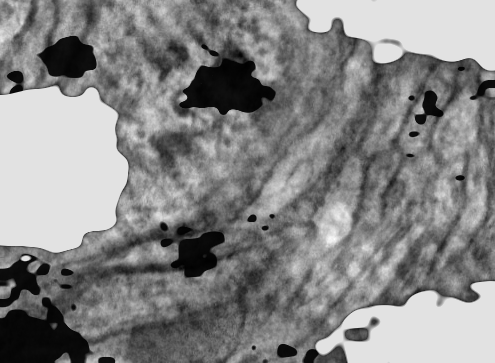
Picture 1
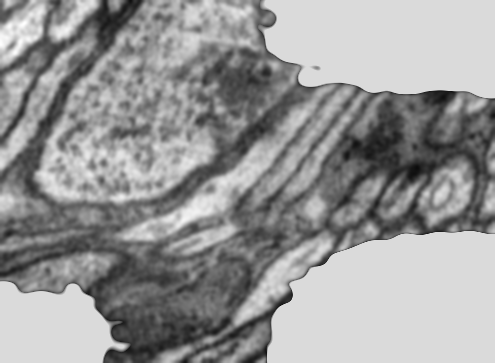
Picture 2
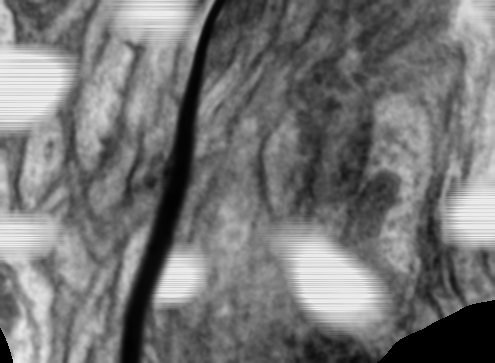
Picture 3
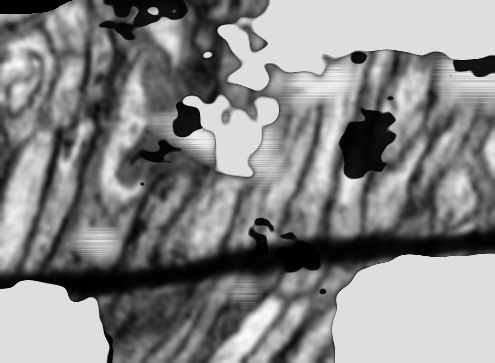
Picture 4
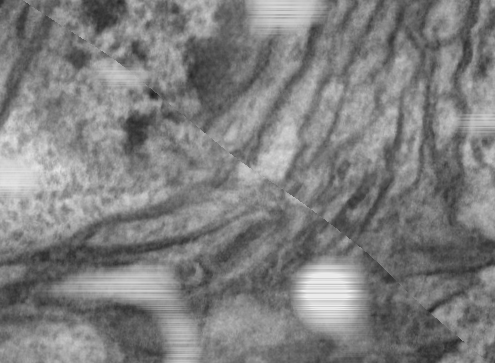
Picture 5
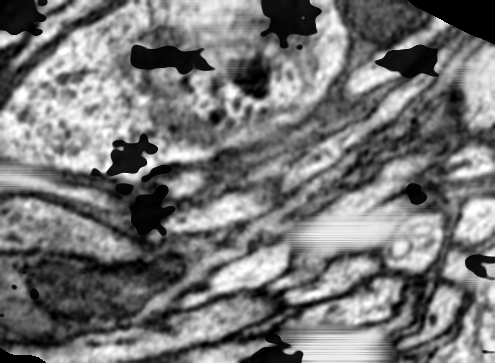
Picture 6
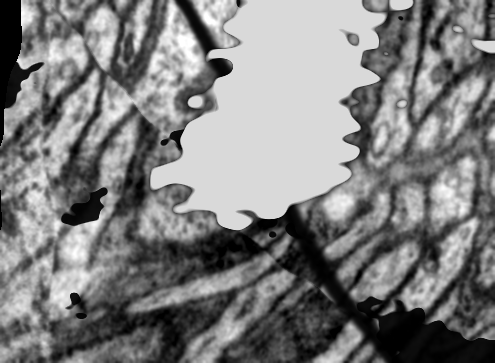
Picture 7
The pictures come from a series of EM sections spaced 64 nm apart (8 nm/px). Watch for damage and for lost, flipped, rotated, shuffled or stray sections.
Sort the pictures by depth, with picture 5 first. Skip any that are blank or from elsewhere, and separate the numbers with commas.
5, 1, 6, 2, 7, 3, 4

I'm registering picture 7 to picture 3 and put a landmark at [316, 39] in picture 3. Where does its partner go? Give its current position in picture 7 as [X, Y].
[227, 289]

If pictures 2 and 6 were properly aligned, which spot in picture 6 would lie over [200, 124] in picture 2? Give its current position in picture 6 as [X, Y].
[186, 114]

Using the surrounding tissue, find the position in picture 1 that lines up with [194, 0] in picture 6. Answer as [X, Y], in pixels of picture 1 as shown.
[145, 28]

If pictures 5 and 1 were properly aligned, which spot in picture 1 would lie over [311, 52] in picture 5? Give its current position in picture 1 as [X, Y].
[375, 92]

